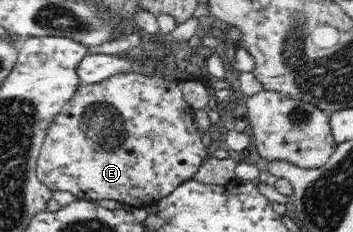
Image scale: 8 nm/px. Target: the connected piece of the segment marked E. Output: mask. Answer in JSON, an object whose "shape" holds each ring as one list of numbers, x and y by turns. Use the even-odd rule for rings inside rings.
{"shape":[[122,72,108,77,108,80,93,84,80,84,75,96,64,105,62,112,54,119,53,126,49,128,47,139,44,141,42,150,37,159,36,176,48,190,70,191,78,200,99,201,101,199,114,199,130,206,145,207,154,204,159,199,172,193,176,186,194,180,203,161,206,159,206,148,202,144,202,134,194,124,195,111,183,99,178,82,169,81,156,76,145,76,138,72]]}

